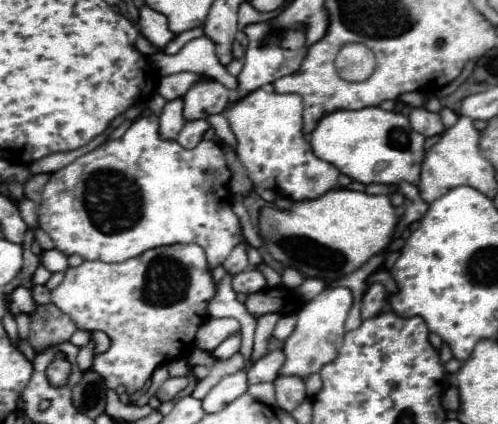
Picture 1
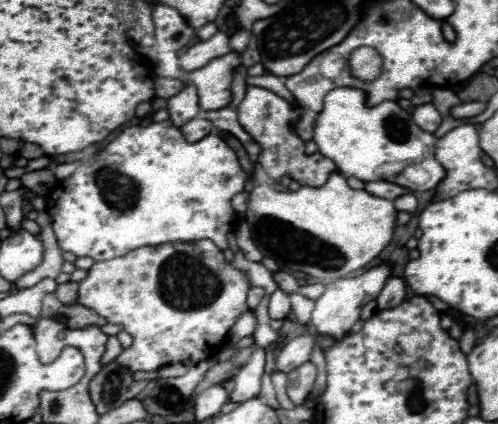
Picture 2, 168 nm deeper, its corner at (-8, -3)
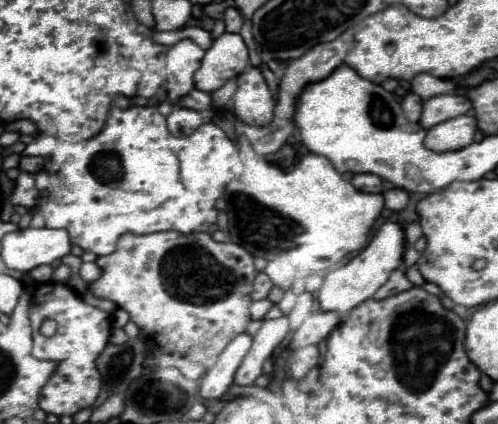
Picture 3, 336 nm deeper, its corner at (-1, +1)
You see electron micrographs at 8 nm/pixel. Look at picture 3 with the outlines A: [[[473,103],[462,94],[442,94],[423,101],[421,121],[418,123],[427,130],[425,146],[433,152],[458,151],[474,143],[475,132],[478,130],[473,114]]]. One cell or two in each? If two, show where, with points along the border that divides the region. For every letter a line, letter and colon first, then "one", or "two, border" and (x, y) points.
A: two, border (470, 114), (450, 117), (427, 130)

